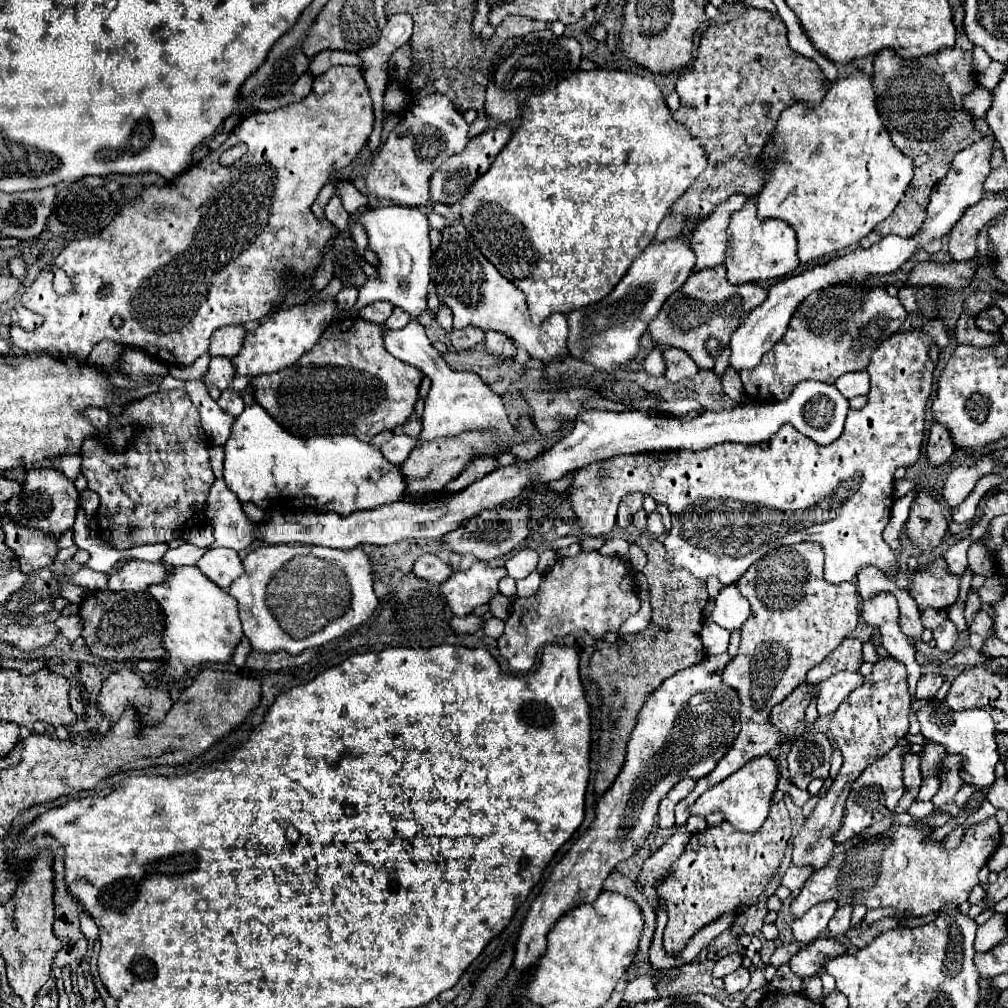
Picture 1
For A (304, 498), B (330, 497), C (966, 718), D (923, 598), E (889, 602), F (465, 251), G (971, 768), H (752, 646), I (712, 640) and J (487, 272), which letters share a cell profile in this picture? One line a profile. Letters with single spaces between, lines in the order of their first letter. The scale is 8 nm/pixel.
A B
C G
D
E
F J
H
I

